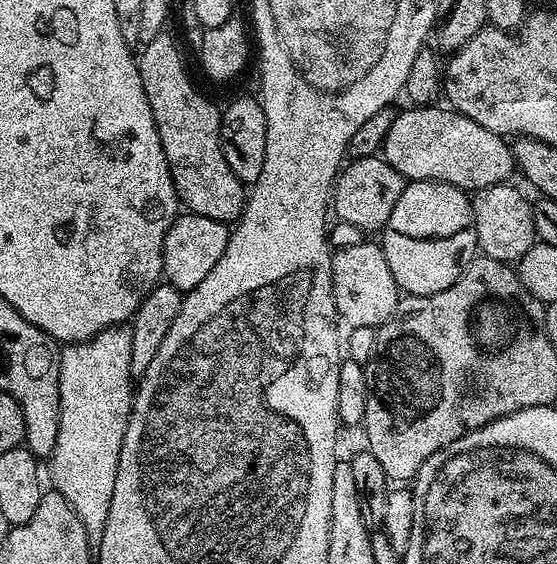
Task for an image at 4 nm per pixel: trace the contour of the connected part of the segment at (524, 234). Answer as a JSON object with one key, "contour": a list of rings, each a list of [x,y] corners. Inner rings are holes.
{"contour":[[[501,184],[491,186],[485,190],[475,191],[472,198],[472,222],[476,226],[476,245],[479,253],[485,258],[493,258],[499,262],[507,262],[509,264],[519,263],[520,258],[526,256],[526,252],[530,252],[530,248],[538,240],[534,232],[532,202],[529,199],[524,199],[512,187],[512,184]]]}

